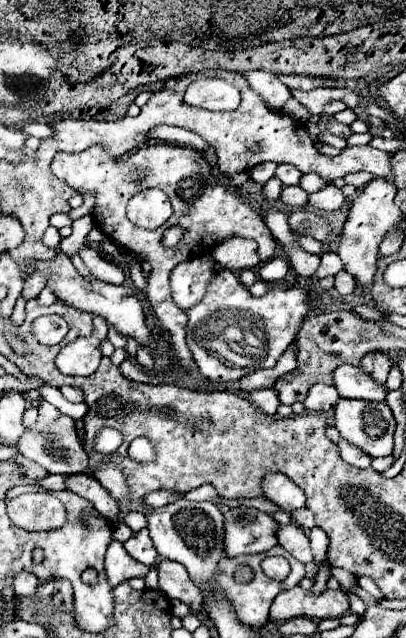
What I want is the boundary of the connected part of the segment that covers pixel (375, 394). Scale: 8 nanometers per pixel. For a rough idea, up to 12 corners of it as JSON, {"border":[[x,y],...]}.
{"border":[[337,367],[345,399],[385,401],[389,391],[361,367]]}

